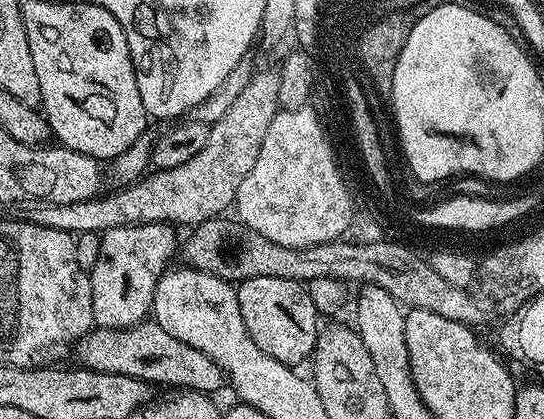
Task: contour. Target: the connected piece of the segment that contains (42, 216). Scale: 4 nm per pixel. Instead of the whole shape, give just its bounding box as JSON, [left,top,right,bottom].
[25,70,280,237]

